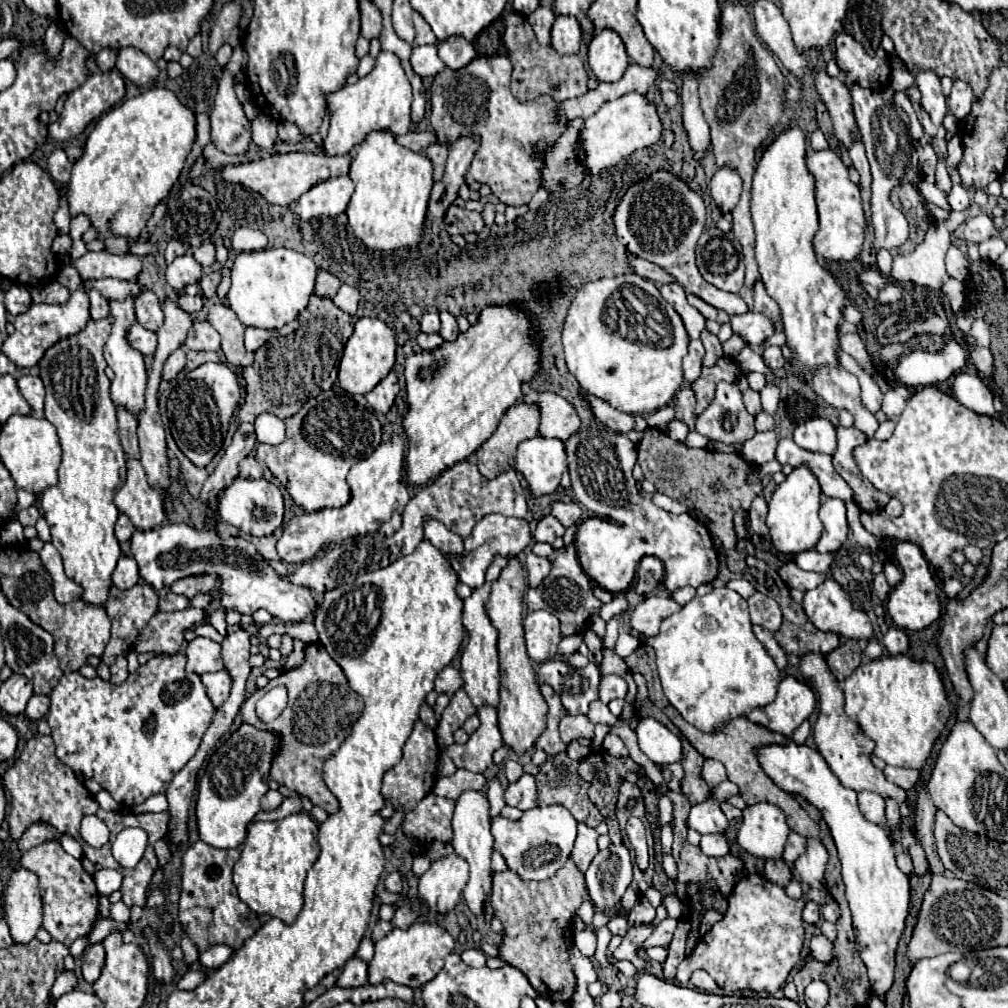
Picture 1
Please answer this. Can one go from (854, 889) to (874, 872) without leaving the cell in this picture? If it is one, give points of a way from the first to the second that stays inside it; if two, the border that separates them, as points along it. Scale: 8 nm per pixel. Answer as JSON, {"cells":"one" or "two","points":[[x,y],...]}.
{"cells":"one","points":[[872,884]]}

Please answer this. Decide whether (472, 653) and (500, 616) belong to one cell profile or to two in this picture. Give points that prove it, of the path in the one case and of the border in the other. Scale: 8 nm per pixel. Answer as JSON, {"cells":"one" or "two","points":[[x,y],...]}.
{"cells":"two","points":[[500,682],[497,649],[498,631],[493,627],[489,617],[487,617],[485,609],[491,583],[499,577]]}

